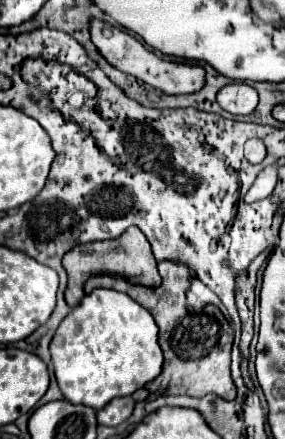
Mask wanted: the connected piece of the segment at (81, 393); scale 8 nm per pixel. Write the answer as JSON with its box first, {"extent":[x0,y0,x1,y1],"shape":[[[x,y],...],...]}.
{"extent":[50,288,162,408],"shape":[[[96,288],[58,326],[50,342],[52,366],[64,398],[72,404],[104,408],[112,398],[130,396],[162,372],[158,326],[152,314],[128,294]]]}

